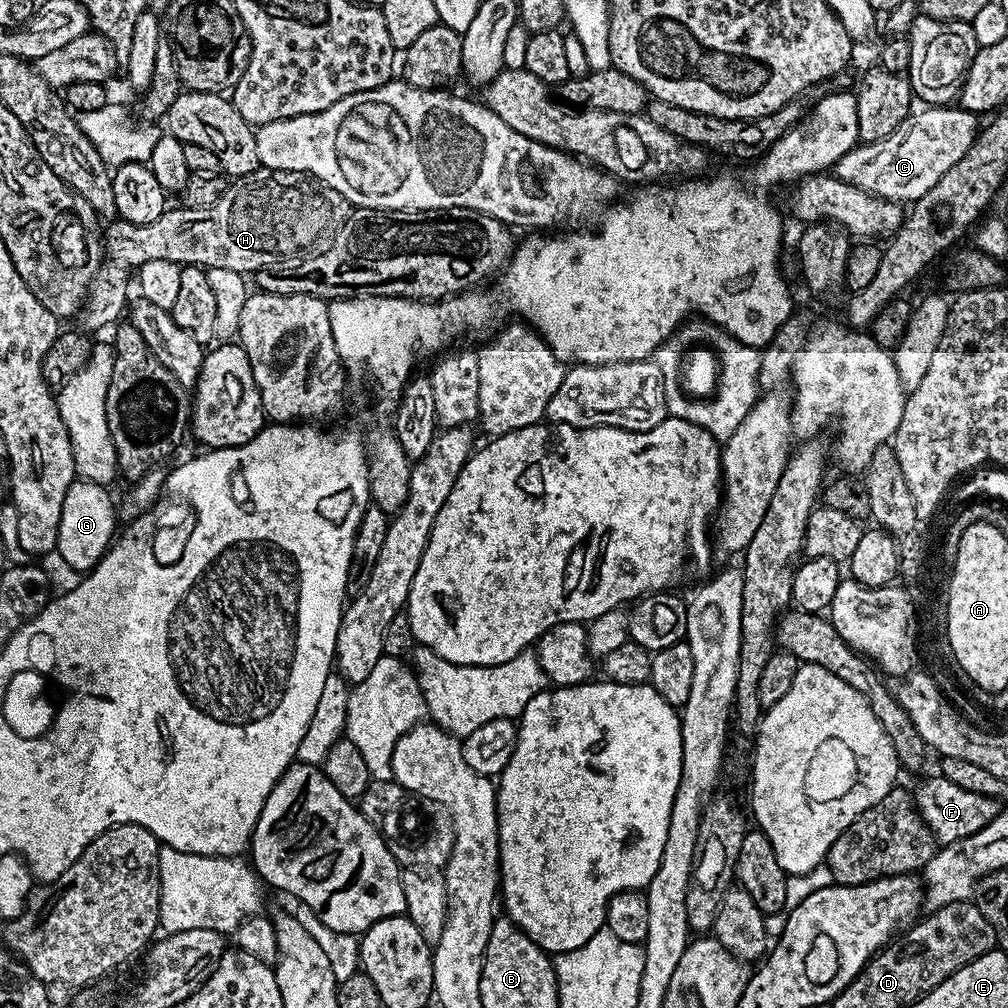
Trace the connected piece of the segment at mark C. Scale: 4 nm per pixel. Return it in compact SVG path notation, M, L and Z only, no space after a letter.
M928 106L913 111L898 129L874 143L861 143L834 165L834 174L850 185L875 196L912 204L954 166L973 145L978 132L977 115L959 106Z

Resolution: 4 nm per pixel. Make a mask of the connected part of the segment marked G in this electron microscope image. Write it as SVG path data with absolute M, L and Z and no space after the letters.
M78 478L72 482L70 489L66 492L65 501L62 504L62 521L59 523L56 554L68 567L80 572L79 574L91 571L92 567L104 556L115 537L114 526L118 524L118 512L115 501L112 502L108 491L110 490L105 485Z

